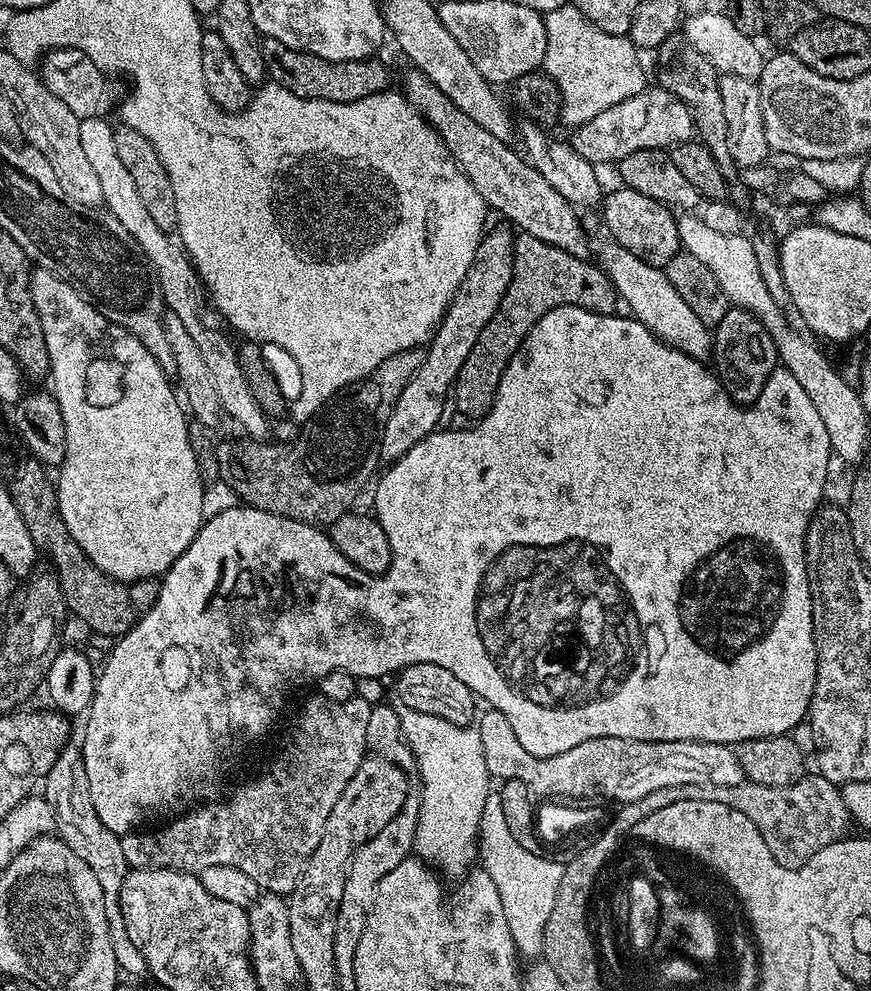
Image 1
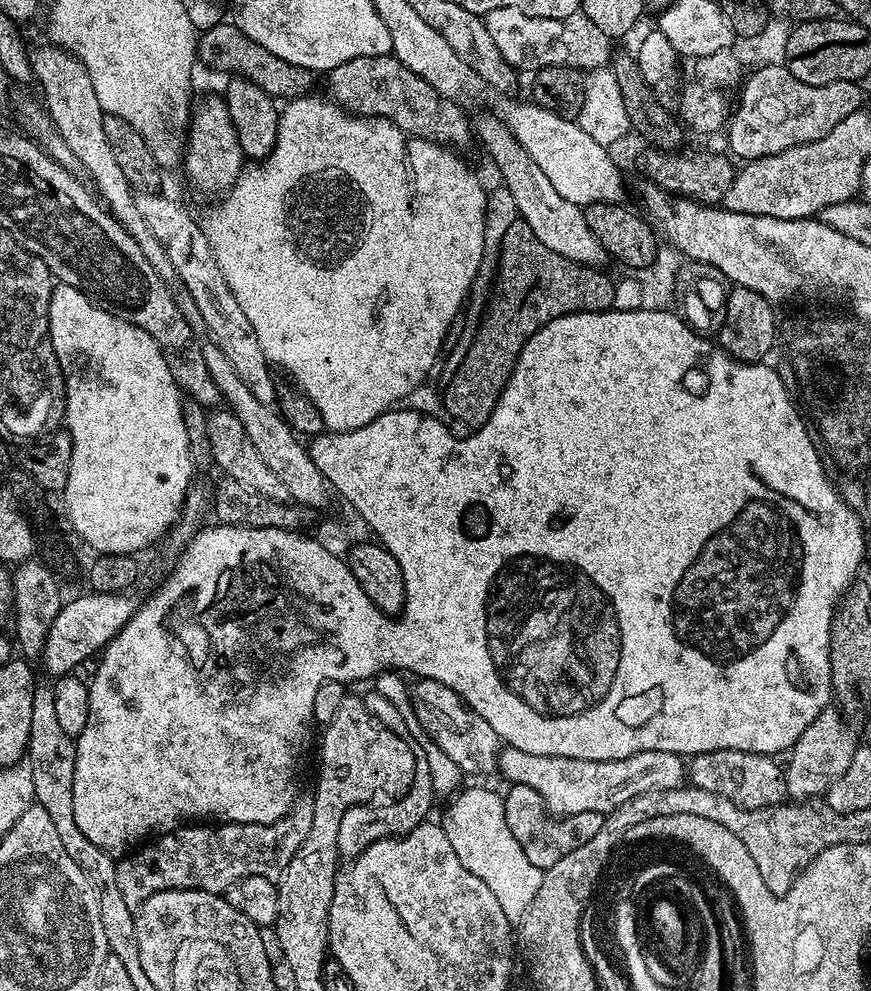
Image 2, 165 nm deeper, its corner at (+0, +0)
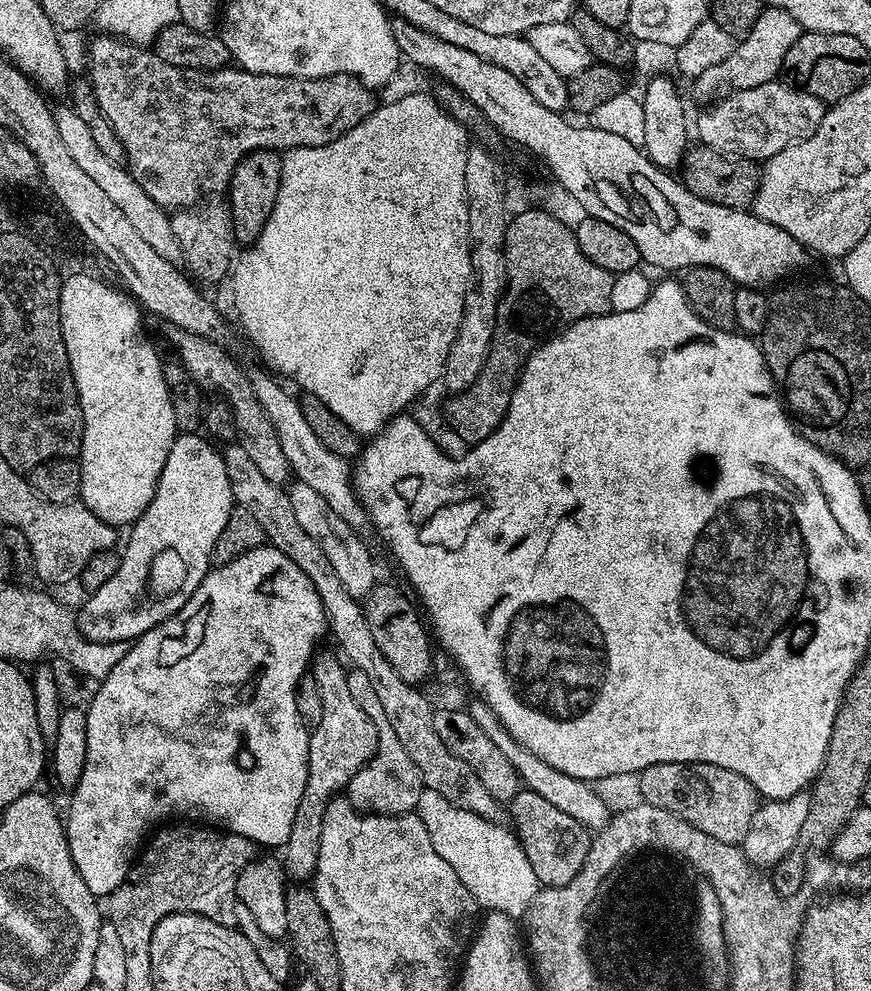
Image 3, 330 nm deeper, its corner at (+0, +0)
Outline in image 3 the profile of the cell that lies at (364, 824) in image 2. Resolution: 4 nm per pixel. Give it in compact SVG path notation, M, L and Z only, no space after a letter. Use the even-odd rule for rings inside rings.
M353 667L348 672L346 686L350 689L350 695L354 697L354 702L358 702L358 706L368 715L370 722L374 722L376 731L376 752L358 770L358 774L354 774L354 778L350 778L346 789L346 799L358 812L365 814L402 816L415 813L420 793L425 789L420 780L418 767L410 760L405 747L394 734L394 729L390 726L389 719L386 718L377 692L374 691L365 671Z

